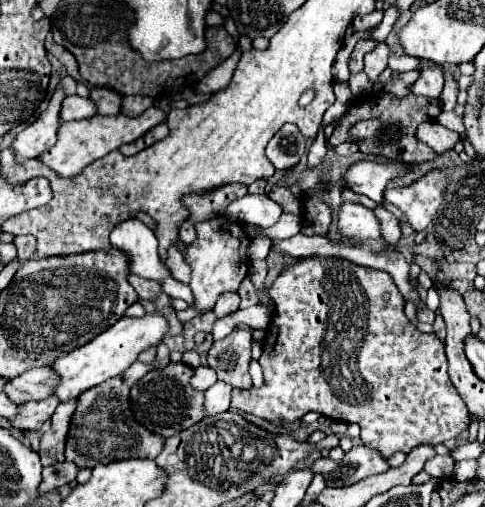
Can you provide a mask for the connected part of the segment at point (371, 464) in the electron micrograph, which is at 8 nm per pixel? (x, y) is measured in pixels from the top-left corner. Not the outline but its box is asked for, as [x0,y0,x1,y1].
[326,447,390,487]

